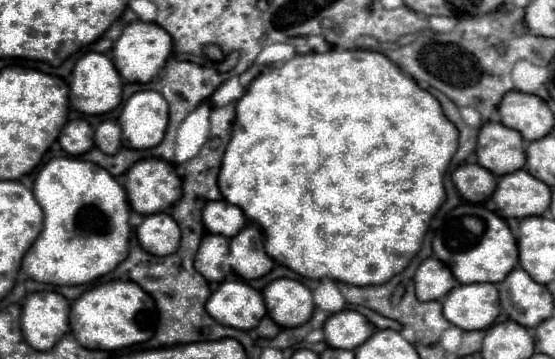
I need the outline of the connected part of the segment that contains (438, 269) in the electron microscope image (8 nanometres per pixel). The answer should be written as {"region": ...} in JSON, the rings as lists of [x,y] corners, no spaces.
{"region":[[[428,257],[418,267],[414,275],[414,285],[416,297],[420,301],[436,301],[456,285],[456,279],[444,263],[440,263],[436,257]]]}

